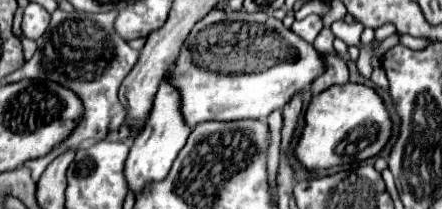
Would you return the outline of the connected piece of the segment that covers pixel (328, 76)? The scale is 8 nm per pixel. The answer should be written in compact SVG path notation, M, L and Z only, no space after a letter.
M329 55L329 69L325 69L325 73L321 77L317 77L317 81L313 81L311 91L313 91L313 95L319 95L329 87L343 85L347 81L349 81L349 71L347 71L345 59L341 59L339 55Z

